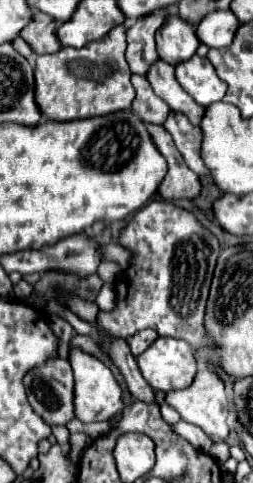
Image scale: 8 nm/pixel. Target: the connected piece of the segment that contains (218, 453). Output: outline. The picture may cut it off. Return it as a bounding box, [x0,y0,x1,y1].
[209,442,229,464]

